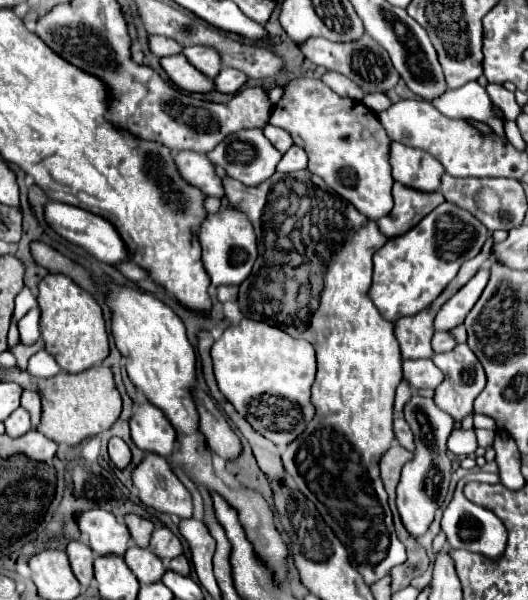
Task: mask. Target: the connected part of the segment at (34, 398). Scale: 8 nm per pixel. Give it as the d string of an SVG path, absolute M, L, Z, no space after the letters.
M25 390L23 398L21 398L21 406L31 412L31 424L33 424L33 428L37 428L37 424L41 422L41 396L37 392Z

